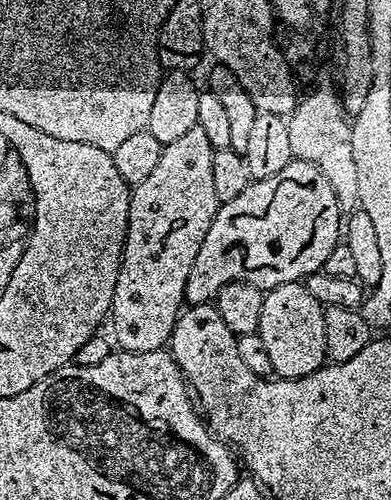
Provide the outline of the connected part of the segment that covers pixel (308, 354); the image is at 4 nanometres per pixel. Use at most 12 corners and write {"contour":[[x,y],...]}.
{"contour":[[304,283],[268,289],[257,333],[273,376],[326,363],[325,308]]}

